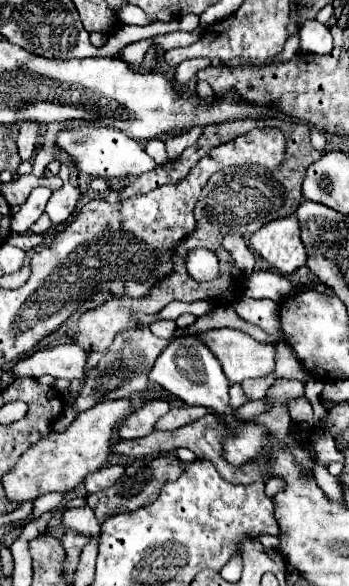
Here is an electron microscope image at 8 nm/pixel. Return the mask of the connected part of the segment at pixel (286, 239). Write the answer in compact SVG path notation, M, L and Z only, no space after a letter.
M295 216L265 224L251 236L251 246L283 276L307 264L307 252L299 238L299 222Z

